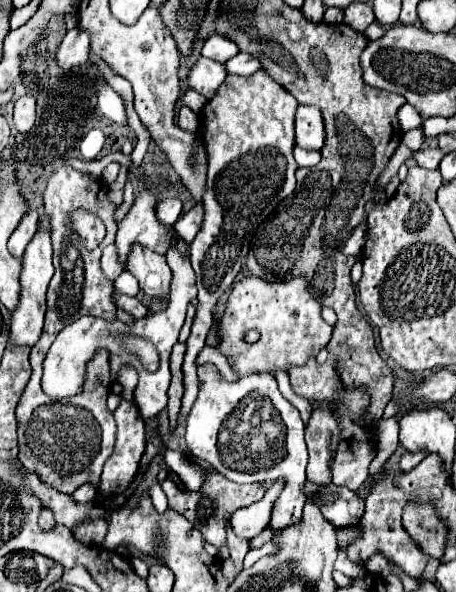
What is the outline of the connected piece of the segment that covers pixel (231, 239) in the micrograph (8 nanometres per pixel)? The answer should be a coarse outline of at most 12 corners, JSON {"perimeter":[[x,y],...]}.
{"perimeter":[[265,70],[199,114],[209,170],[189,244],[199,304],[183,416],[219,296],[295,190],[297,106]]}

